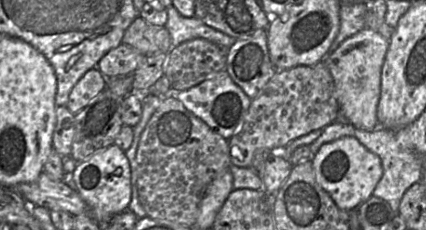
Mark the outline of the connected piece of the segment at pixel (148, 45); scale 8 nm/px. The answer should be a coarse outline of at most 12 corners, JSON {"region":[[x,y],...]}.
{"region":[[141,16],[122,43],[145,56],[168,53],[172,40],[165,26]]}

